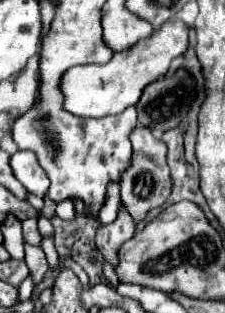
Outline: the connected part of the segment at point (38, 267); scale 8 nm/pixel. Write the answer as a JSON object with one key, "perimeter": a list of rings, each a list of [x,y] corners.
{"perimeter":[[[25,242],[25,262],[29,266],[29,278],[33,280],[33,288],[37,288],[49,270],[49,264],[45,260],[45,252],[41,250],[41,246],[31,246]]]}

